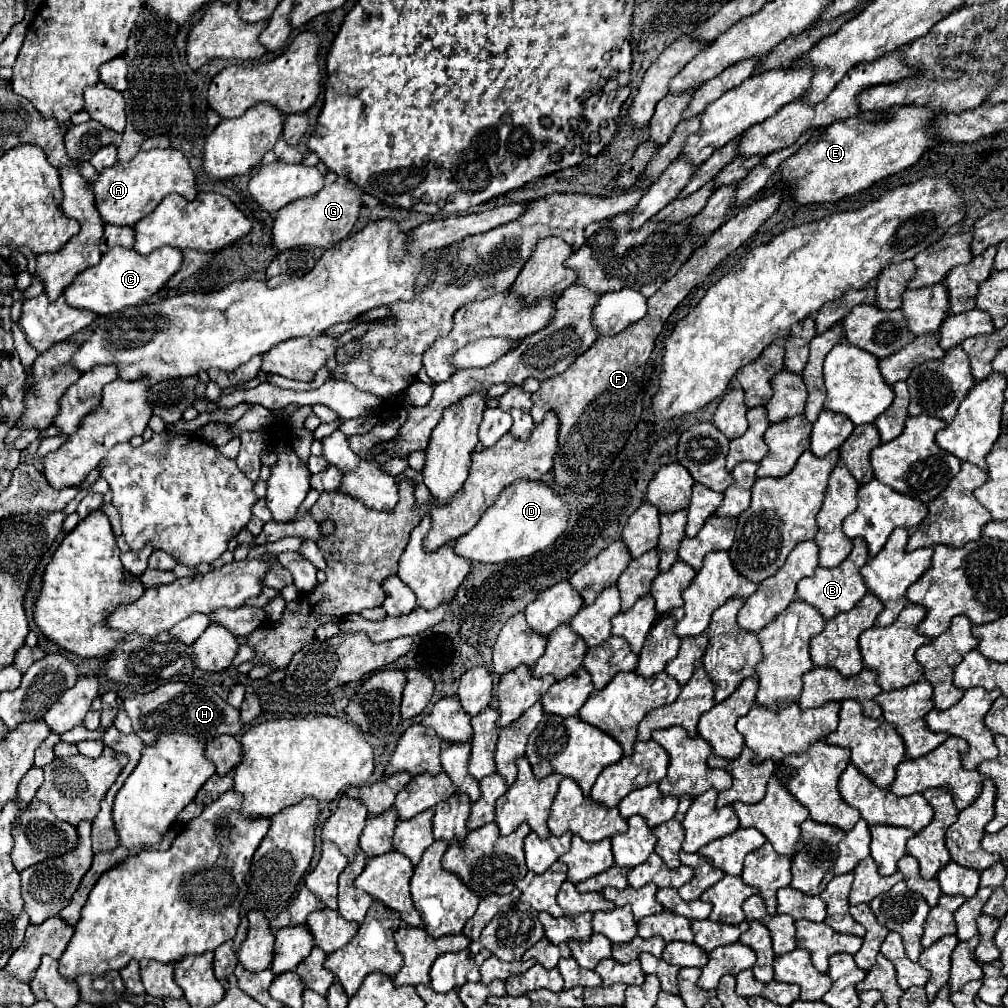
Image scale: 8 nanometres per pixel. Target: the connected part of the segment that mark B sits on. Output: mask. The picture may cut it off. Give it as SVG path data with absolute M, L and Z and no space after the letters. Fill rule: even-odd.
M856 538L854 540L854 550L850 552L850 556L836 568L816 568L814 576L810 578L804 578L798 582L798 598L812 604L826 620L834 618L836 614L840 612L848 612L850 608L856 606L856 602L868 592L862 576L860 576L860 568L868 562L868 548L866 548L866 542L862 538Z

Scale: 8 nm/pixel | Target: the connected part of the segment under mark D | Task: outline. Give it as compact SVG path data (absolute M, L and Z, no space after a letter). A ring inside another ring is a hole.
M518 480L482 514L480 522L454 542L454 552L476 562L506 562L548 548L568 526L568 504L536 480Z

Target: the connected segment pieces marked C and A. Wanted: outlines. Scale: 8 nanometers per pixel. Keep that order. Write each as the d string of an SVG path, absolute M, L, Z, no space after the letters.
M164 246L154 250L150 256L142 256L128 248L112 248L110 252L102 254L96 266L82 270L82 274L78 274L74 282L64 288L64 298L74 308L92 310L94 314L112 314L156 294L166 284L166 280L178 272L180 266L182 252L178 248Z
M174 148L166 150L140 150L130 162L114 164L100 172L98 180L92 182L92 192L96 196L96 210L106 224L122 224L134 226L138 220L148 216L164 196L176 192L186 200L196 198L194 188L194 172L188 166L188 160L182 152Z

